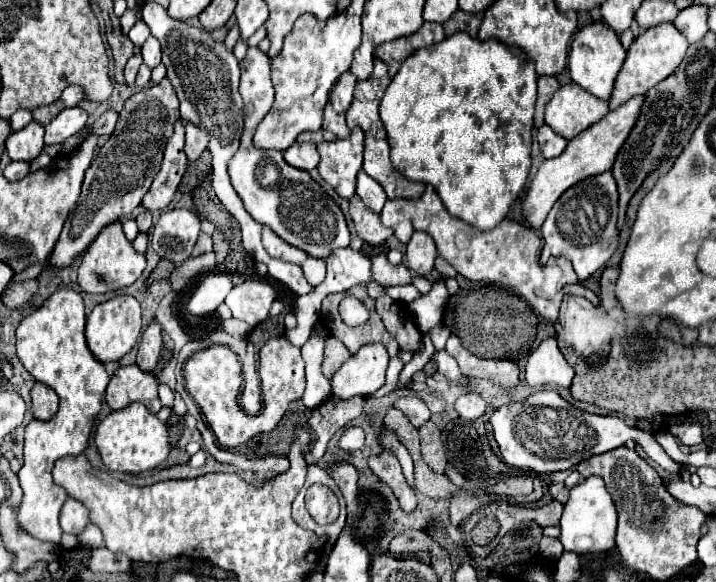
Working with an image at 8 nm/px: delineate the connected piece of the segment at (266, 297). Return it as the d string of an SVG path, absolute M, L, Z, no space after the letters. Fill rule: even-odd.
M249 279L233 287L225 303L235 319L241 319L251 327L255 327L265 319L269 319L269 311L275 299L277 299L277 291L267 281Z

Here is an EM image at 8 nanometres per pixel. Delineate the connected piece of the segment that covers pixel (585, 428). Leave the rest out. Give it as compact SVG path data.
M539 391L535 395L529 395L521 403L509 403L499 407L491 417L491 425L503 461L515 469L535 471L537 475L567 471L593 455L601 455L625 445L629 439L633 439L637 445L643 445L647 455L655 463L659 463L669 475L677 477L689 471L687 465L673 461L665 453L665 449L657 441L653 441L649 433L629 427L621 417L611 417L611 415L603 417L603 415L585 413L569 405L567 401L563 401L557 391Z

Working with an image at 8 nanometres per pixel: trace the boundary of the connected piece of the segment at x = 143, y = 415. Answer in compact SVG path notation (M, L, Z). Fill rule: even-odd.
M131 403L121 411L111 411L97 427L95 445L103 463L109 471L123 471L123 473L143 473L159 467L171 453L169 431L163 421L147 407L139 403Z

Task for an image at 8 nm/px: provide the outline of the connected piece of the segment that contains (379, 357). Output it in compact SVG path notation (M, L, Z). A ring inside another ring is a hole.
M363 345L341 365L337 373L333 373L331 393L343 399L375 393L385 385L387 363L389 355L383 345Z

